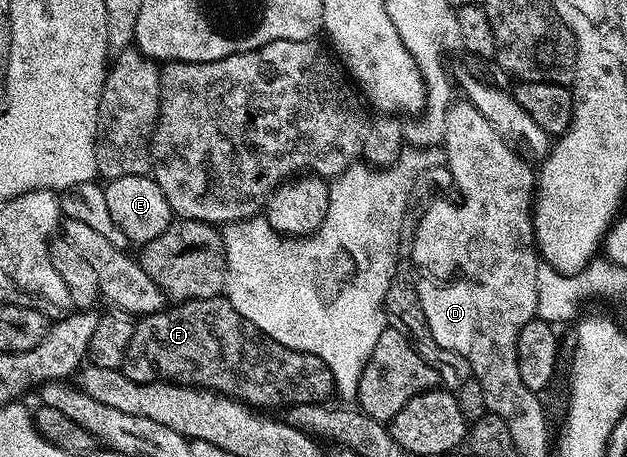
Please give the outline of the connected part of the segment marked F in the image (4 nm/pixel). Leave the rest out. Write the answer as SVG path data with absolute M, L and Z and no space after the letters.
M222 294L203 300L183 300L141 317L135 323L132 342L128 342L128 354L124 354L120 370L137 384L153 384L161 380L181 382L187 386L208 388L223 396L233 396L258 410L274 410L270 408L277 404L293 406L322 402L332 392L332 377L324 364L306 352L280 346L280 342L256 330L252 322L236 314L232 302Z

